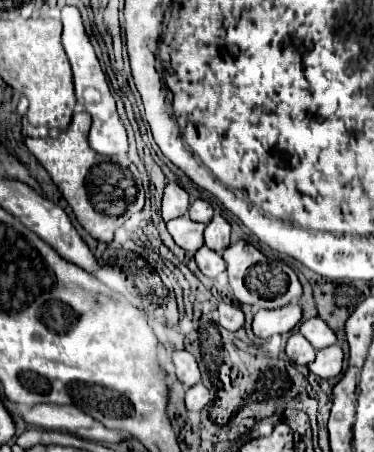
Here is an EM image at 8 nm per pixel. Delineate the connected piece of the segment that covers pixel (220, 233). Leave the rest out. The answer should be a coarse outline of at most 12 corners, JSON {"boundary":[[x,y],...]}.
{"boundary":[[220,214],[206,226],[204,240],[214,252],[230,246],[230,224]]}

